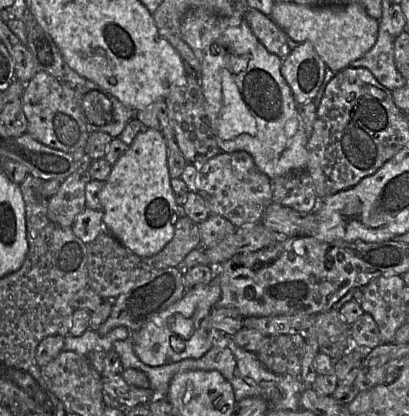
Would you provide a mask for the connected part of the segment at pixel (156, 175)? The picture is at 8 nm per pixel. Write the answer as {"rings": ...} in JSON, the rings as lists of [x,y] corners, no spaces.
{"rings":[[[154,129],[140,132],[125,153],[112,166],[112,171],[100,191],[99,200],[103,211],[105,231],[134,254],[150,257],[159,253],[173,238],[175,225],[181,216],[178,197],[171,187],[167,163],[167,144],[163,134]]]}

